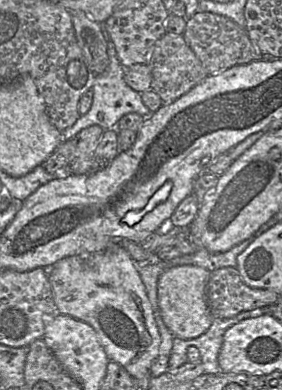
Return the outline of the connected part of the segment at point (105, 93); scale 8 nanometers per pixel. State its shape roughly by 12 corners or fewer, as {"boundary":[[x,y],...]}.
{"boundary":[[107,31],[109,65],[96,75],[90,110],[62,132],[117,129],[128,113],[150,118],[141,94],[124,80],[124,67]]}

